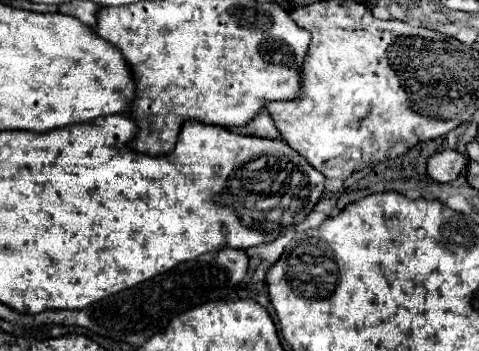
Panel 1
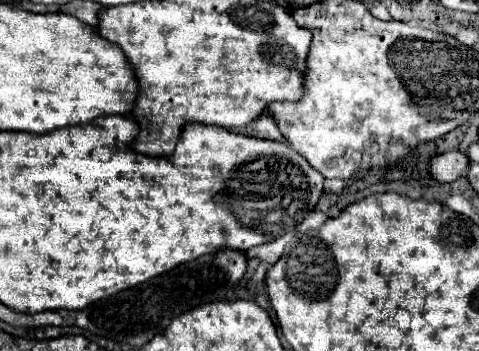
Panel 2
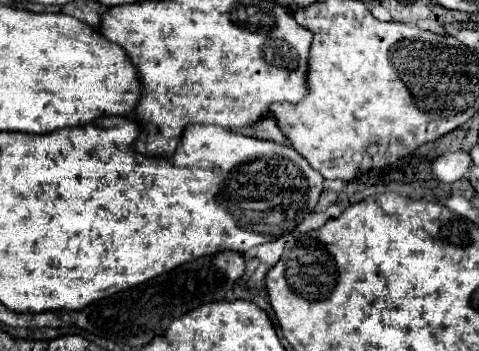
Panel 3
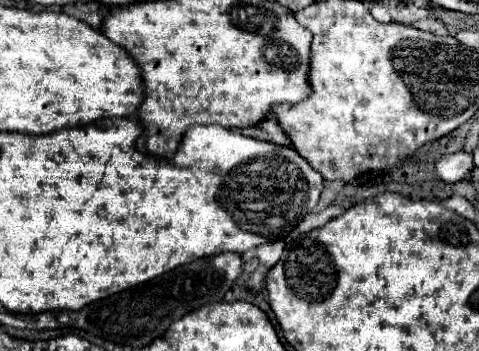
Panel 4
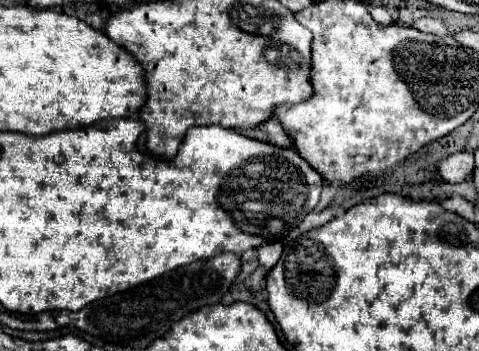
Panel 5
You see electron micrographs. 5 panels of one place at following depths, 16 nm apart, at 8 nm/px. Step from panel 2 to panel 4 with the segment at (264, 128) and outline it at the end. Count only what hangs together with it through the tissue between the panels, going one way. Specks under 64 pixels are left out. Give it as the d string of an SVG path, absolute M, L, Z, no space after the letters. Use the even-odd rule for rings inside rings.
M274 116L268 118L266 124L260 124L260 128L246 128L240 130L242 134L250 136L250 138L258 138L264 142L272 142L272 144L282 144L282 146L292 146L290 138L286 136L286 132L282 130L282 126L278 124L278 120Z

